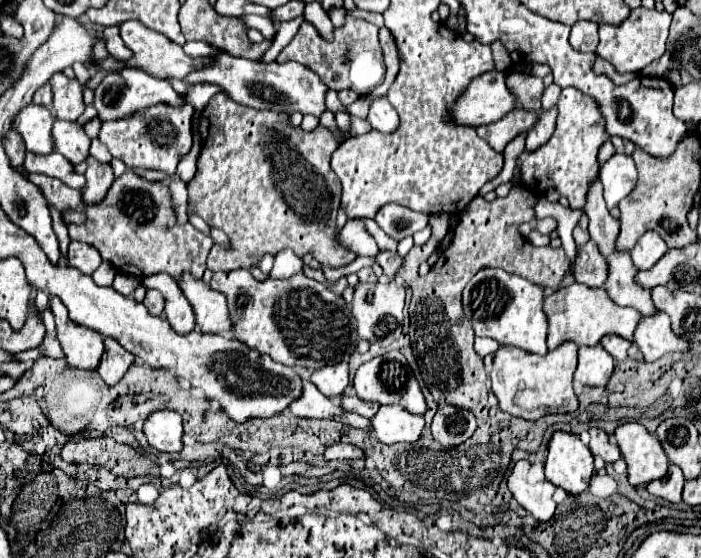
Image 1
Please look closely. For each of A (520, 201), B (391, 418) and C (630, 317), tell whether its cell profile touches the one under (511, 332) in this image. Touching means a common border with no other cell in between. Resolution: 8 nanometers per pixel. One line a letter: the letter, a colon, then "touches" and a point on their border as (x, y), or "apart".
A: touches (491, 267)
B: apart
C: touches (546, 322)

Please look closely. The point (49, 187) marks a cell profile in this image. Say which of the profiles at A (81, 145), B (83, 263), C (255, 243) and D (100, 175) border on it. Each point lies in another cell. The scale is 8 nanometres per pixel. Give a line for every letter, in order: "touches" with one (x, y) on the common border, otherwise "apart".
A: apart
B: touches (89, 244)
C: touches (207, 256)
D: touches (101, 200)

